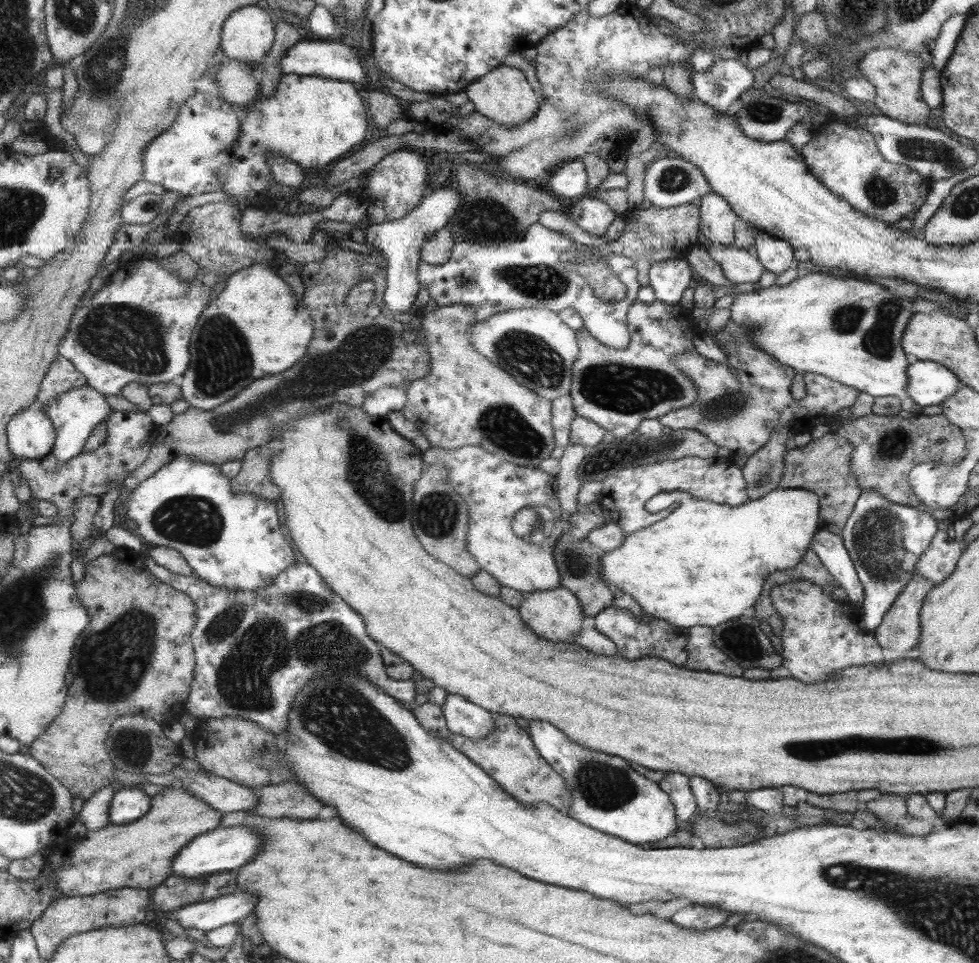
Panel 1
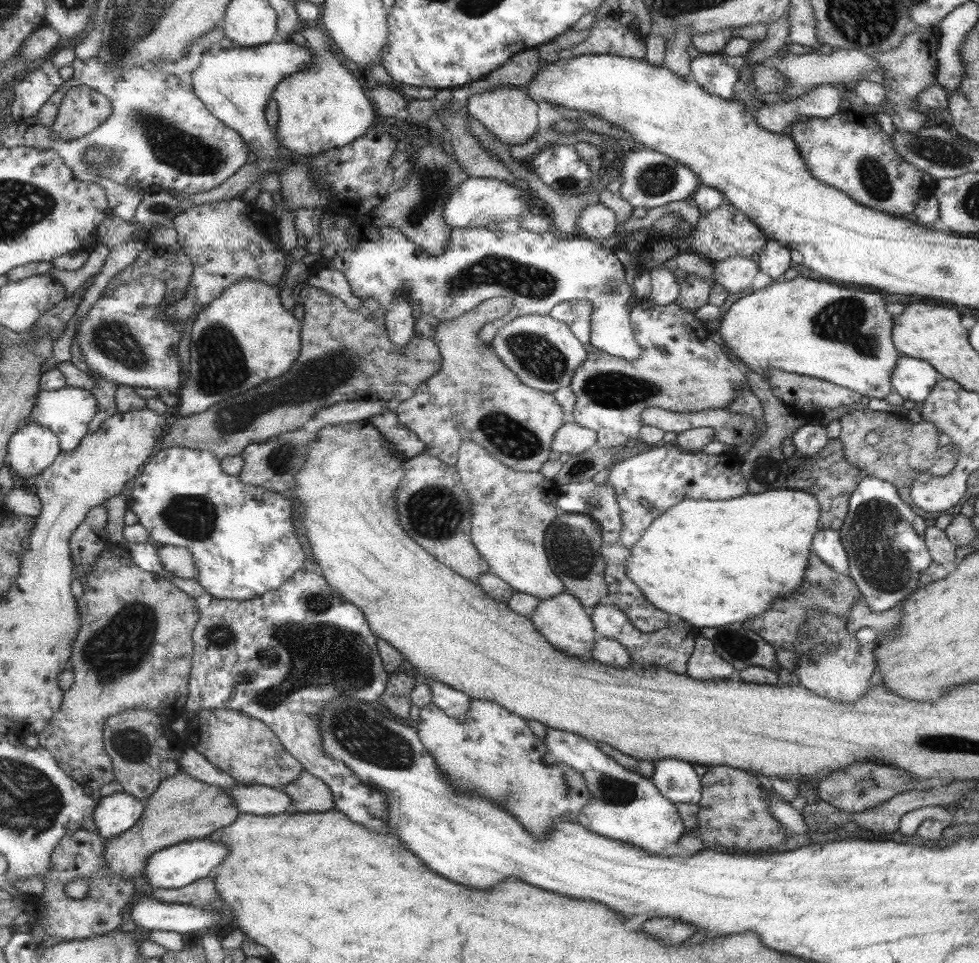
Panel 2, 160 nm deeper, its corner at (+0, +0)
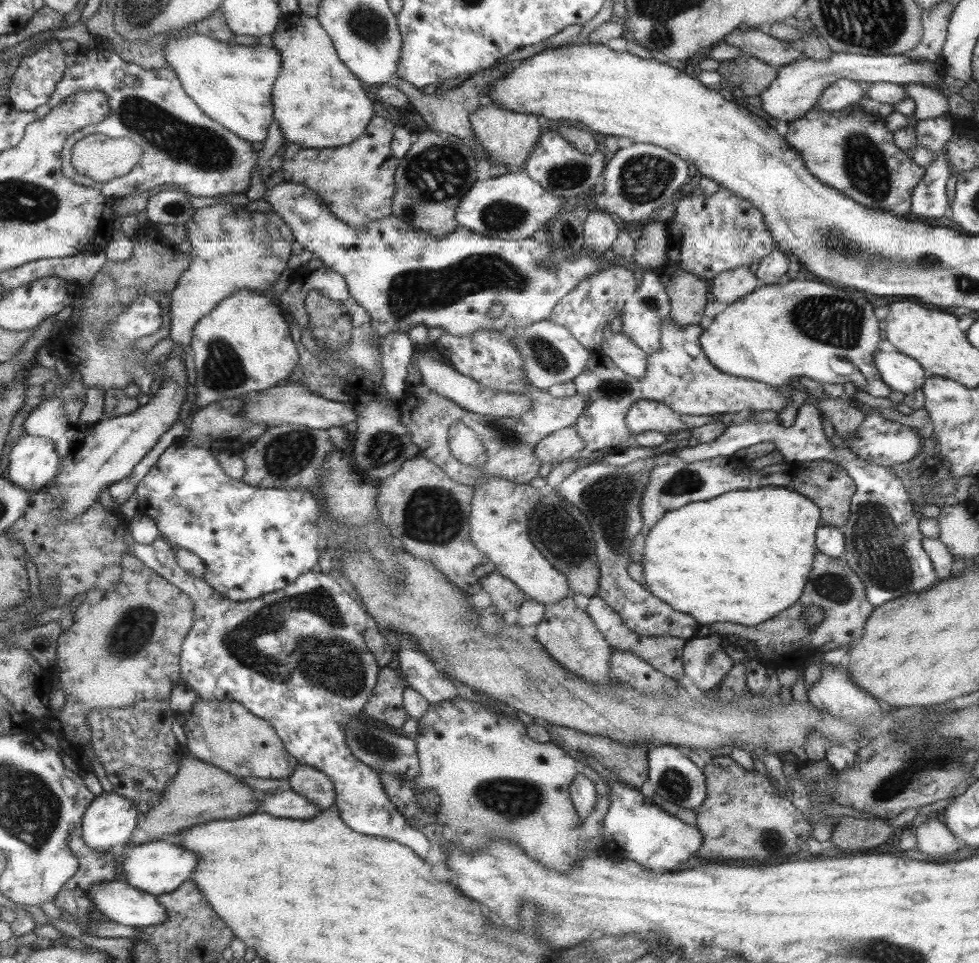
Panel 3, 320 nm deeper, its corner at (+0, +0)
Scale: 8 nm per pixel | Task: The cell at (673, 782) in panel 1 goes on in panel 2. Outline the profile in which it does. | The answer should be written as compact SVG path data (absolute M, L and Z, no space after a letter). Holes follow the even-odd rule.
M673 758L656 760L650 781L660 793L674 805L677 803L697 804L700 799L700 777L697 776L691 763Z

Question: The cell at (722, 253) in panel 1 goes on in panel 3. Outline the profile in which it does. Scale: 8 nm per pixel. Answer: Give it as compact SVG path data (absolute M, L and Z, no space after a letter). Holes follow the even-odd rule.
M738 266L712 278L708 285L709 291L715 297L714 300L728 305L757 288L757 277L747 266Z

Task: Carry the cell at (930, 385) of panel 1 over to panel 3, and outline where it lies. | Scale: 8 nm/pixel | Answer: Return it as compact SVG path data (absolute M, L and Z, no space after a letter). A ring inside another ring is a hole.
M881 338L873 361L881 380L887 383L892 391L905 395L921 389L925 380L924 368L915 359L893 349L887 340Z

